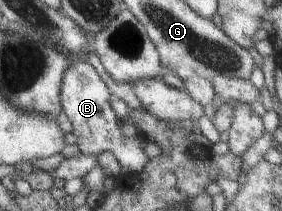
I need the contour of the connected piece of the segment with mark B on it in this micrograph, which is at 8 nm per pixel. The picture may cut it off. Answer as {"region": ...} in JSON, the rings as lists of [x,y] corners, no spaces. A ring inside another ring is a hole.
{"region":[[[72,59],[71,64],[62,76],[59,104],[62,113],[72,125],[79,151],[86,155],[97,156],[102,152],[110,152],[118,162],[120,174],[131,174],[142,171],[149,160],[140,148],[143,136],[125,137],[120,132],[121,121],[114,115],[109,106],[109,93],[98,73],[85,60]]]}

